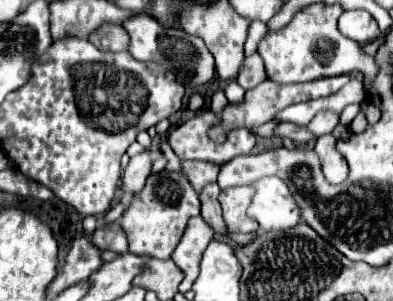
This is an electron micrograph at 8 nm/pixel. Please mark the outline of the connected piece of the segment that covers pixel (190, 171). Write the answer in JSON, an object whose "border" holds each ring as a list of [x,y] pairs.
{"border":[[[184,161],[182,167],[184,167],[184,175],[188,177],[188,181],[198,193],[200,189],[204,189],[204,185],[214,183],[220,171],[220,165],[208,161]]]}

